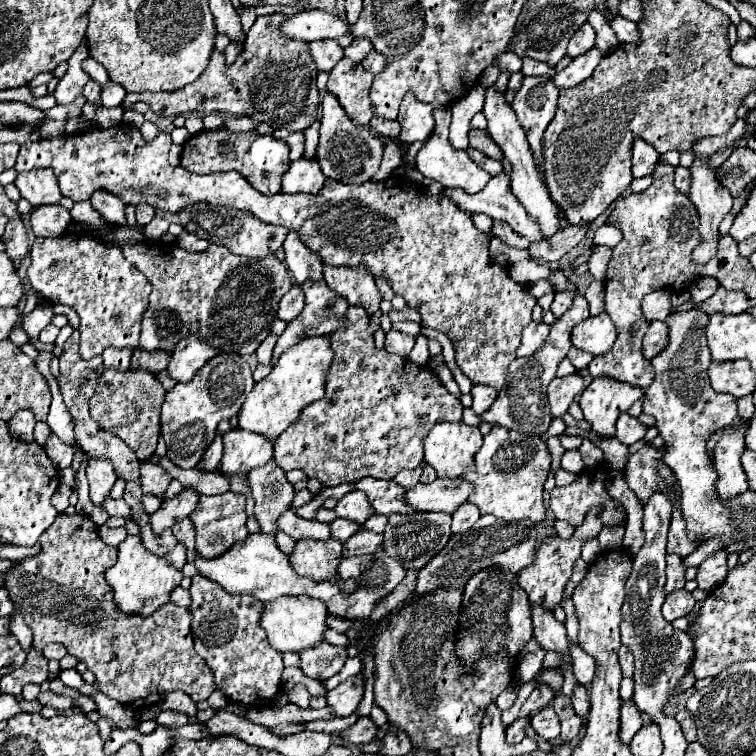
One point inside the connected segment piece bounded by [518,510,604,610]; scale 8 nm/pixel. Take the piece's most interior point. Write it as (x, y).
(544, 580)

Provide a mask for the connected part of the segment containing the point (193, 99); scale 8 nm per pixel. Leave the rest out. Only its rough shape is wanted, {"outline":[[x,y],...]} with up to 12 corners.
{"outline":[[258,16],[234,64],[212,52],[176,92],[128,94],[160,116],[226,112],[302,132],[318,118],[308,42]]}

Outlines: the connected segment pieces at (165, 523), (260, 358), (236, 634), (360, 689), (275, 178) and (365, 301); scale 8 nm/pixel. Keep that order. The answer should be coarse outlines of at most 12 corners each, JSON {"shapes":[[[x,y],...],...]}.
{"shapes":[[[184,488],[164,500],[150,526],[154,536],[172,528],[196,508],[198,492]],[[270,334],[256,350],[258,364],[272,364],[272,350],[278,340]],[[192,578],[192,636],[216,688],[252,706],[280,690],[264,602]],[[360,672],[330,690],[336,716],[350,716],[364,694]],[[202,130],[180,164],[240,172],[258,192],[280,192],[288,146],[270,134]],[[324,266],[328,288],[370,316],[380,292],[364,268]]]}

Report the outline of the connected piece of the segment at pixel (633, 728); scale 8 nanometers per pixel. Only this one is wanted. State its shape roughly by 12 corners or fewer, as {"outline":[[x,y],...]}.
{"outline":[[622,704],[620,742],[630,744],[642,728],[642,714],[632,704]]}

